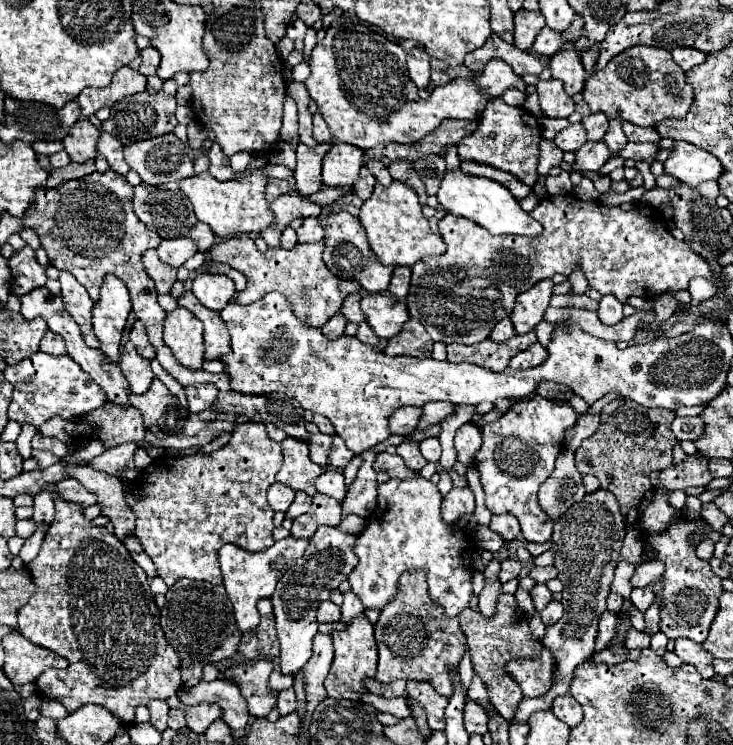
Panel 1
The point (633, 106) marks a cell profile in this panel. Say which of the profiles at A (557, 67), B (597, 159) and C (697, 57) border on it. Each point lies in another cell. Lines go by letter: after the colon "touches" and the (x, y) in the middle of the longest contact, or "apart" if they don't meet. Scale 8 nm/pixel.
A: touches (584, 83)
B: apart
C: touches (676, 63)

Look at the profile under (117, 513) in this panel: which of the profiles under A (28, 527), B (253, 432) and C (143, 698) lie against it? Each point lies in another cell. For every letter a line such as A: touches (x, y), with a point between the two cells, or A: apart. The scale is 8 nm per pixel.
A: apart
B: touches (136, 535)
C: touches (131, 556)

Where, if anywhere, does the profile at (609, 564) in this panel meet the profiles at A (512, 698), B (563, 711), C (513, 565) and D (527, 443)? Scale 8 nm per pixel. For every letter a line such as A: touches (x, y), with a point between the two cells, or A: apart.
A: touches (517, 708)
B: touches (555, 698)
C: apart
D: touches (552, 530)

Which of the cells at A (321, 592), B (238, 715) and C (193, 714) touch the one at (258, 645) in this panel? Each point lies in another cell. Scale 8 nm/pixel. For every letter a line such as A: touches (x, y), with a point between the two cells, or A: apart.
A: touches (275, 629)
B: apart
C: apart

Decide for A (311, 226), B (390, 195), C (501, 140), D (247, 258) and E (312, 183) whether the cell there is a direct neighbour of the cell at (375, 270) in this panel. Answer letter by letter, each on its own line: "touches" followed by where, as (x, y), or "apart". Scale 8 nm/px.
A: touches (324, 230)
B: touches (370, 245)
C: apart
D: touches (332, 272)
E: apart

